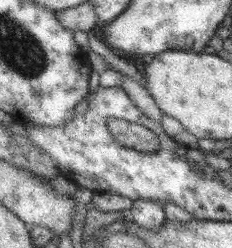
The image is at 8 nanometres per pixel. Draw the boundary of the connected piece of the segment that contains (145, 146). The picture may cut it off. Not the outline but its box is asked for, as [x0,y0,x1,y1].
[107,117,161,153]

